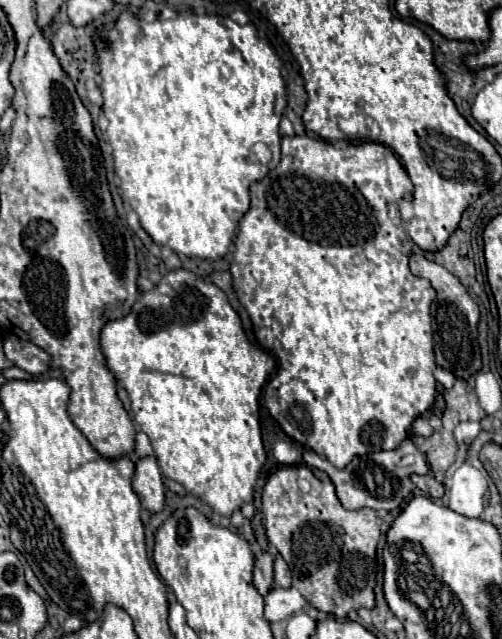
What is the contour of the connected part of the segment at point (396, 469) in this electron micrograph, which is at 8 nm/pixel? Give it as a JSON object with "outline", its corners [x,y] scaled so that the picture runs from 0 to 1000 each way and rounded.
{"outline":[[[809,689],[797,701],[789,704],[773,704],[773,707],[745,707],[721,717],[705,717],[693,732],[669,732],[657,723],[641,720],[629,707],[622,704],[606,704],[606,723],[614,729],[637,732],[645,736],[665,761],[669,761],[669,773],[681,786],[685,795],[693,798],[713,798],[713,795],[741,795],[741,798],[789,798],[805,789],[817,786],[817,779],[825,779],[833,773],[825,754],[817,751],[821,742],[857,742],[857,726],[849,720],[849,710],[821,692]]]}

